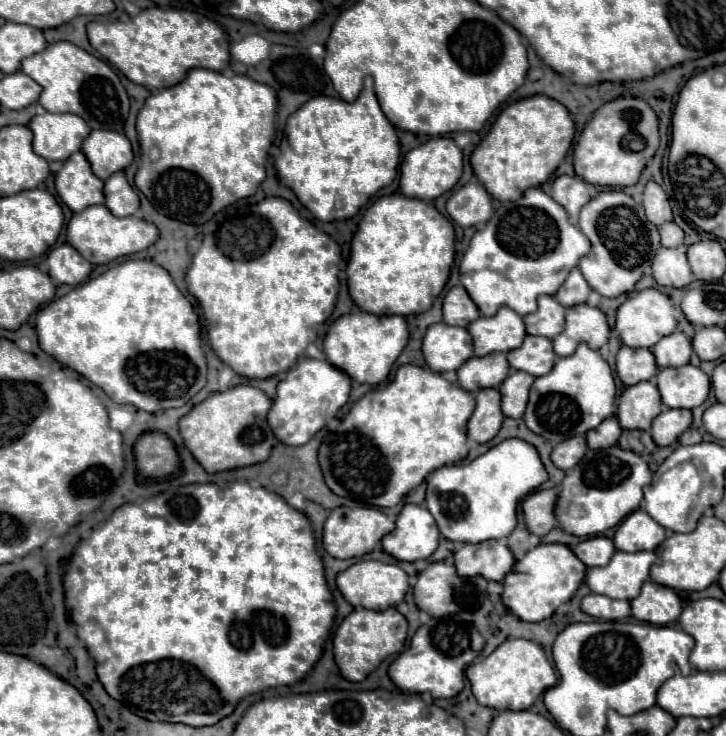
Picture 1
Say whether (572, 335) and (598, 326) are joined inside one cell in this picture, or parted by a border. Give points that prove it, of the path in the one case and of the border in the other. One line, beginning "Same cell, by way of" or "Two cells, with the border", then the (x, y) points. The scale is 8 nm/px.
Same cell, by way of (583, 328)

